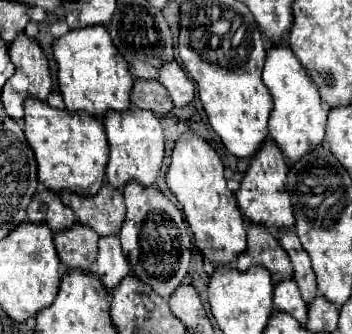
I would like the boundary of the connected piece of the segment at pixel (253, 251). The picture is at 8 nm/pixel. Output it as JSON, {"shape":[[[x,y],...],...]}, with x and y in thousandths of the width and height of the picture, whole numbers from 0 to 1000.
{"shape":[[[696,659],[696,671],[702,671],[702,749],[673,766],[668,778],[673,790],[662,796],[673,808],[702,808],[724,790],[741,790],[776,820],[781,844],[832,826],[821,766],[798,743],[787,713],[764,695],[764,683],[713,659]]]}

